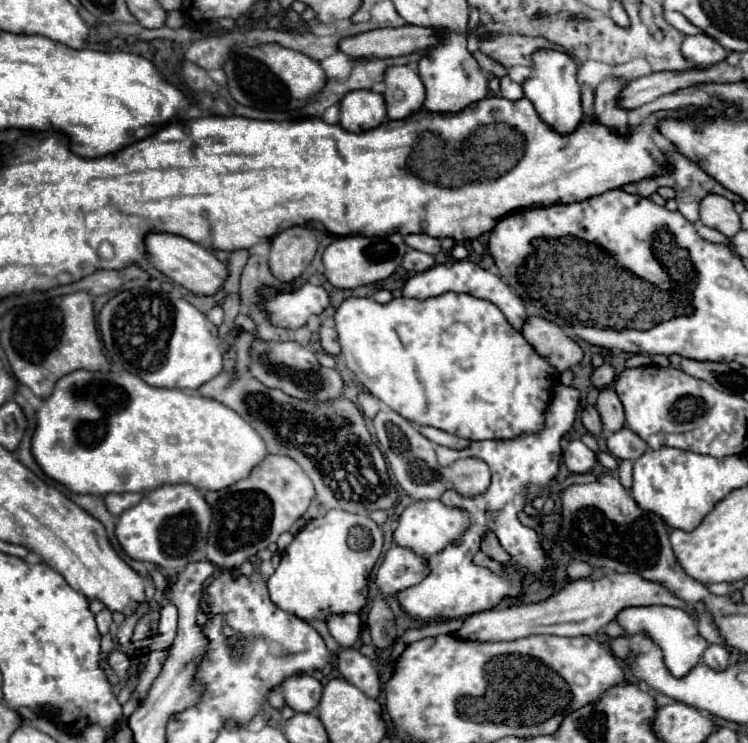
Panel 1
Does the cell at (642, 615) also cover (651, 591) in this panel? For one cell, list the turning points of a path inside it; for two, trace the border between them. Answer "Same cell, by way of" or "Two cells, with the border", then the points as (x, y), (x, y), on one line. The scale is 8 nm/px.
Two cells, with the border (615, 620), (623, 609), (628, 609), (629, 607), (662, 605), (679, 608), (687, 612), (694, 619), (698, 632), (709, 644)

